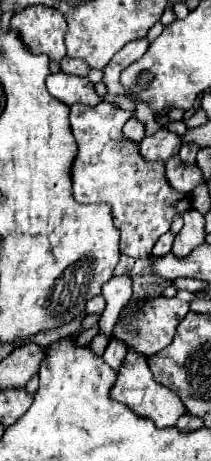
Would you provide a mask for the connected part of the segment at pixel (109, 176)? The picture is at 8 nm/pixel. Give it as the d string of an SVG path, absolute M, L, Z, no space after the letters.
M112 103L92 105L72 105L70 107L70 129L78 143L78 155L72 165L72 183L74 183L74 199L78 203L110 203L114 223L120 229L120 251L130 257L146 259L152 253L154 243L170 229L174 215L184 215L192 207L192 193L180 193L170 187L164 175L164 161L146 161L140 155L138 143L124 137L122 127L128 119L136 117L136 111L122 111Z

